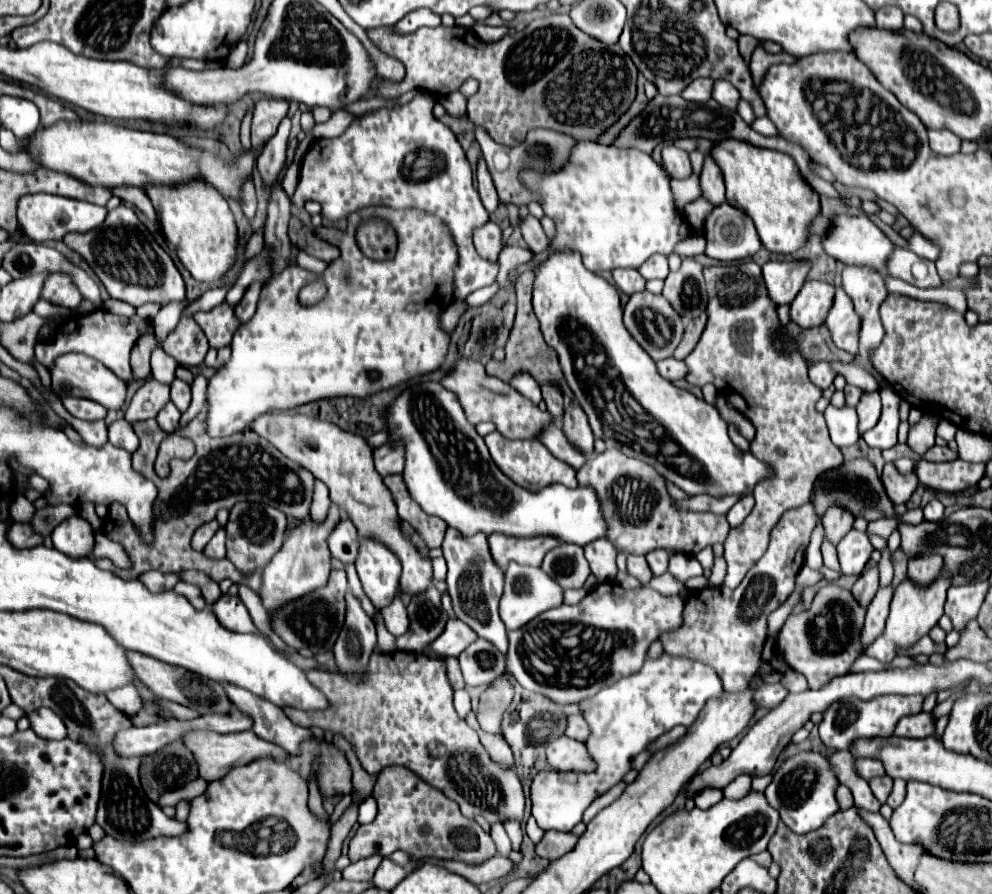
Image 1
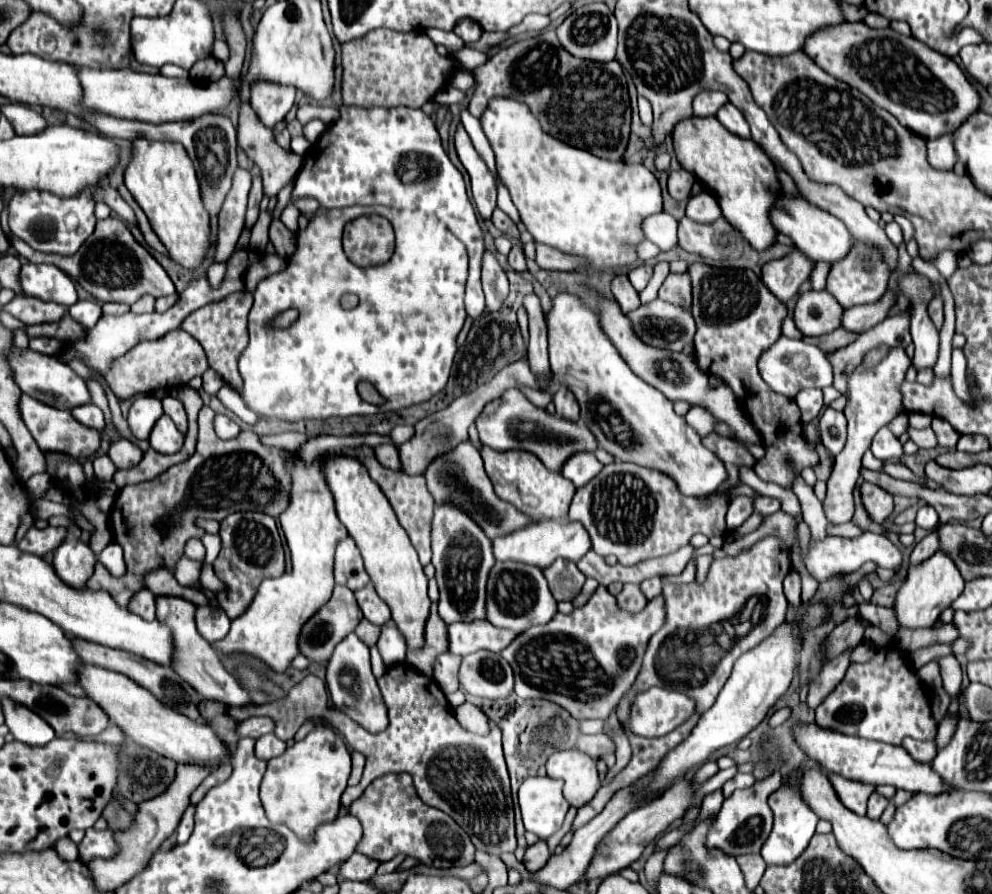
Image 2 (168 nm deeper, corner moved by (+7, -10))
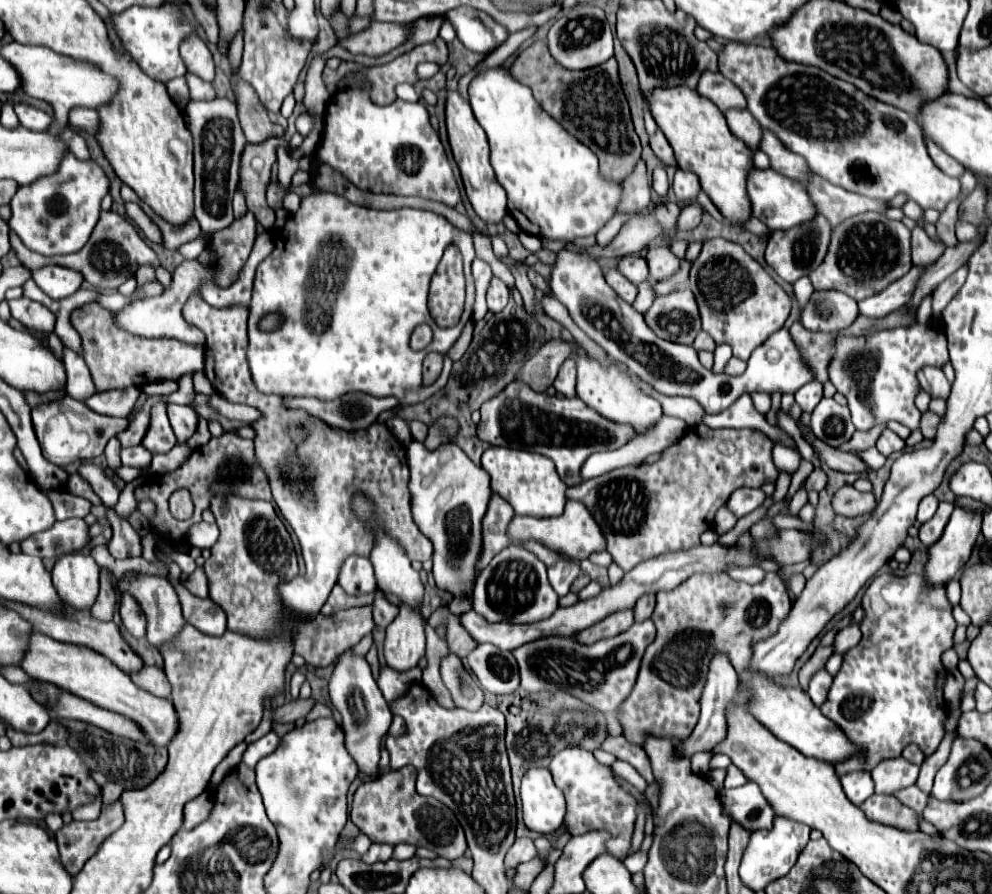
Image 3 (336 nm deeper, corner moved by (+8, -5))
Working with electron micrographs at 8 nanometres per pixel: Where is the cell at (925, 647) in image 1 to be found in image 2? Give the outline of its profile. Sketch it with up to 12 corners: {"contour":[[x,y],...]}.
{"contour":[[954,656],[940,658],[944,690],[956,698],[962,668]]}

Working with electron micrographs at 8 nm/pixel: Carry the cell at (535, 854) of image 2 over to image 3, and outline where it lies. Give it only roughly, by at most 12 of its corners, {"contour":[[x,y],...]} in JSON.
{"contour":[[517,839],[505,855],[505,867],[517,867],[537,855],[531,839]]}

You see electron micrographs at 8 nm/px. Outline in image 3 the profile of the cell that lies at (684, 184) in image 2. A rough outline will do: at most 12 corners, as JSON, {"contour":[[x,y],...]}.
{"contour":[[675,171],[679,201],[695,201],[701,185],[695,173]]}

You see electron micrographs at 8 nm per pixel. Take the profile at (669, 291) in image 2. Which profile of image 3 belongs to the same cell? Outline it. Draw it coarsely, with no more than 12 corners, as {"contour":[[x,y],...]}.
{"contour":[[665,247],[647,251],[649,277],[667,281],[679,259]]}

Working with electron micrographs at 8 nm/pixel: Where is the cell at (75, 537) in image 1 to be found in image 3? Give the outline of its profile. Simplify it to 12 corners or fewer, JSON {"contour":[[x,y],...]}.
{"contour":[[67,553],[53,567],[59,597],[91,609],[99,565],[91,555]]}

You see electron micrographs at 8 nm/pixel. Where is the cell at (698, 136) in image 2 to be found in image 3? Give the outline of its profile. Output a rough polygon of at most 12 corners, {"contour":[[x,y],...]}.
{"contour":[[693,89],[645,99],[677,167],[729,223],[751,219],[753,149]]}

